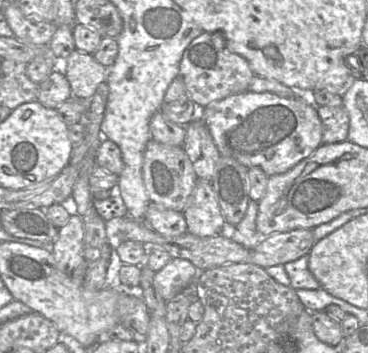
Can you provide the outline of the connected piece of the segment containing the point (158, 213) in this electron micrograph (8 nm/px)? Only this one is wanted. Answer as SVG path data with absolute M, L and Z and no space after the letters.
M152 201L146 210L145 221L152 229L165 236L175 237L188 232L182 212L165 208Z

